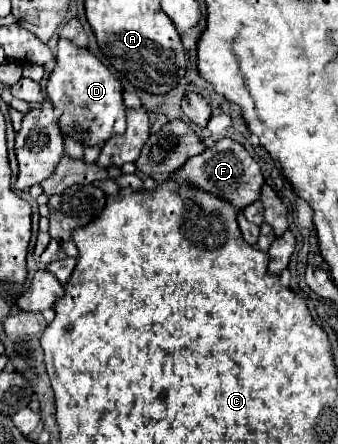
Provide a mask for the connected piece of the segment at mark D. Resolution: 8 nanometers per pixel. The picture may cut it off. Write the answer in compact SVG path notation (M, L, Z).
M59 39L55 61L57 61L57 67L49 75L45 91L47 91L47 97L53 103L53 107L61 111L61 117L59 117L61 131L79 139L83 145L101 145L109 137L123 133L125 131L125 105L123 105L123 97L121 97L123 89L121 89L119 79L113 77L111 71L87 47L79 47L67 39Z

